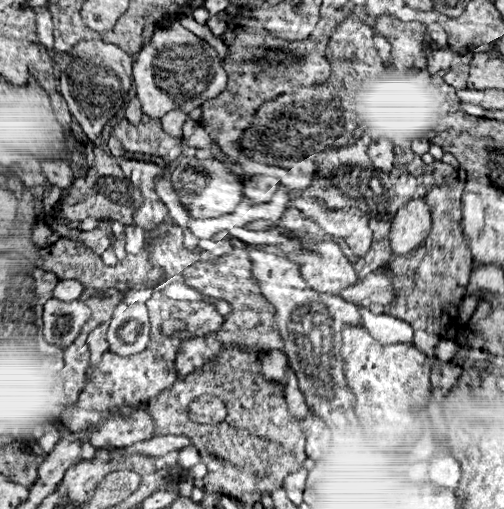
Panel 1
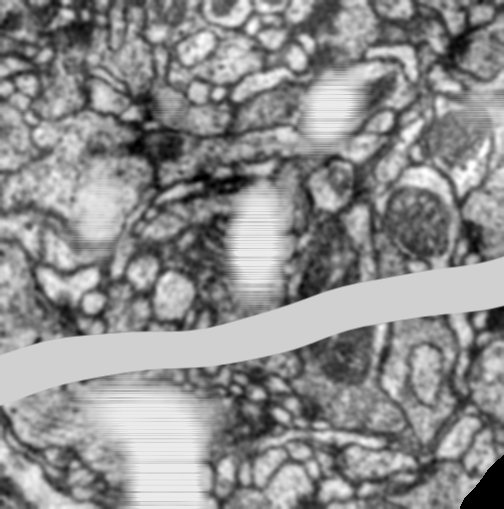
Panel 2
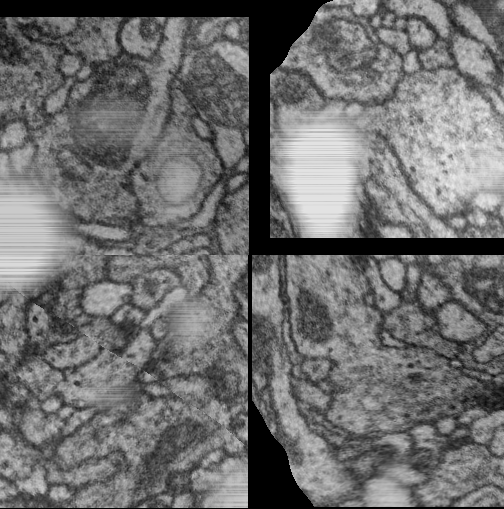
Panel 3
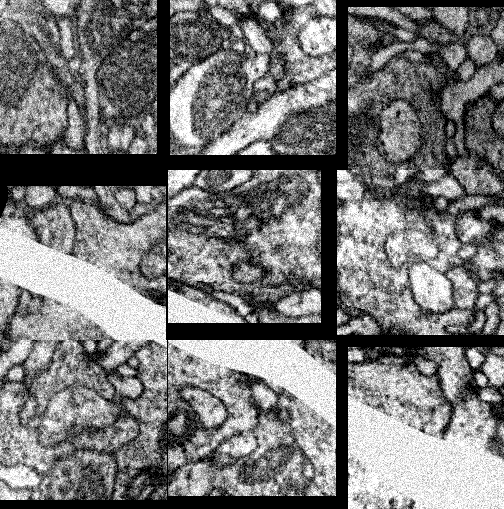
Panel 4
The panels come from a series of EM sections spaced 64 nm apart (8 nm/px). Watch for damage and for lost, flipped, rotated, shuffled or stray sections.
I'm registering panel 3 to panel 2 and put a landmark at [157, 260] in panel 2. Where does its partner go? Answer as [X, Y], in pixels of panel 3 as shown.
[454, 283]

